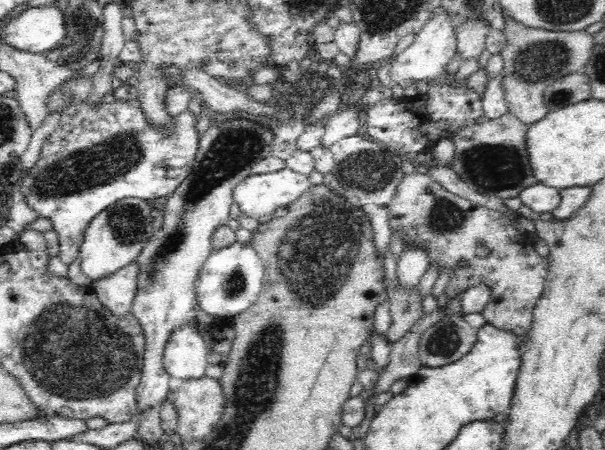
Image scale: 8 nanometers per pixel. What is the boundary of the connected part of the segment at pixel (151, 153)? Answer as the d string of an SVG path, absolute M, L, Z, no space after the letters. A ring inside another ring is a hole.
M109 99L100 108L92 111L84 101L71 103L57 127L44 141L36 166L22 182L26 203L40 213L41 217L54 221L54 231L58 234L60 246L59 257L67 266L78 258L84 242L84 231L98 211L110 207L121 198L138 197L152 203L153 198L168 197L186 175L190 174L199 147L196 114L184 110L182 114L172 116L173 123L165 127L152 125L146 118L147 115L138 99L125 102Z

